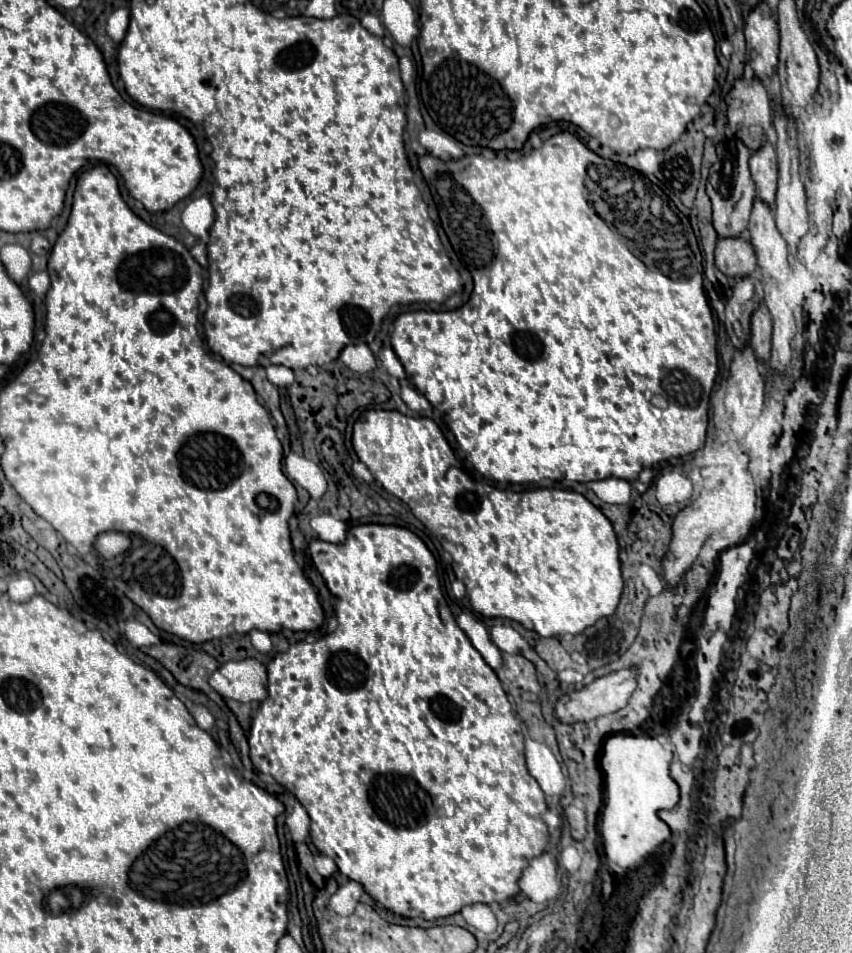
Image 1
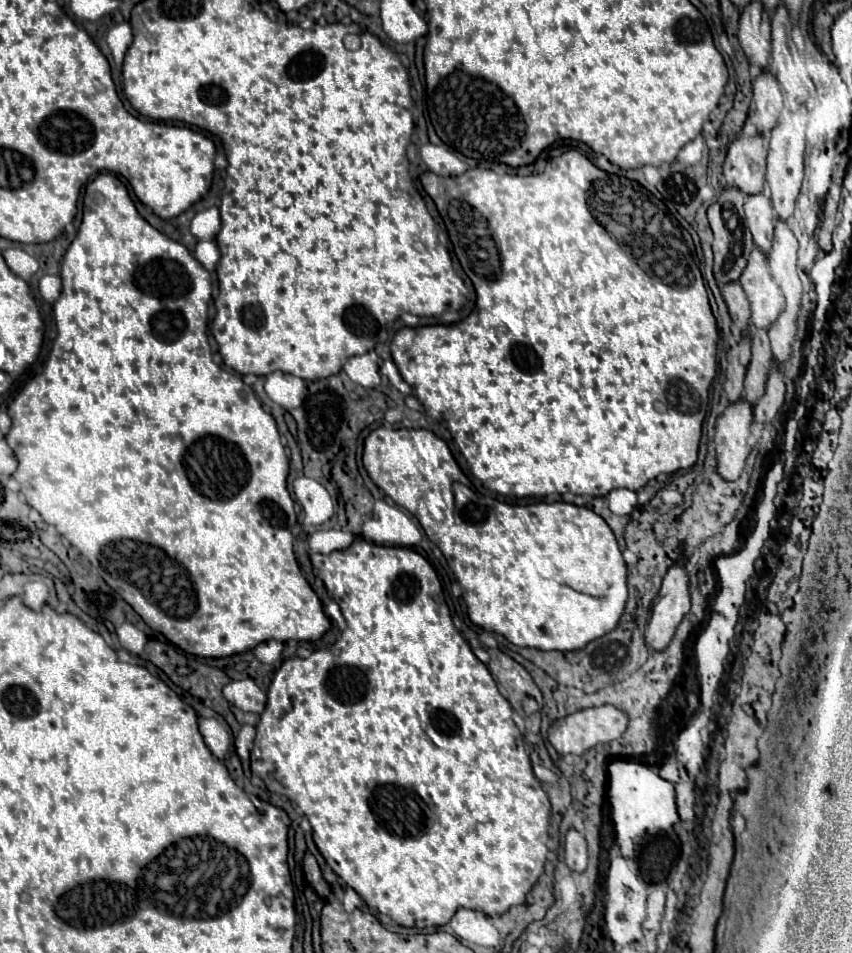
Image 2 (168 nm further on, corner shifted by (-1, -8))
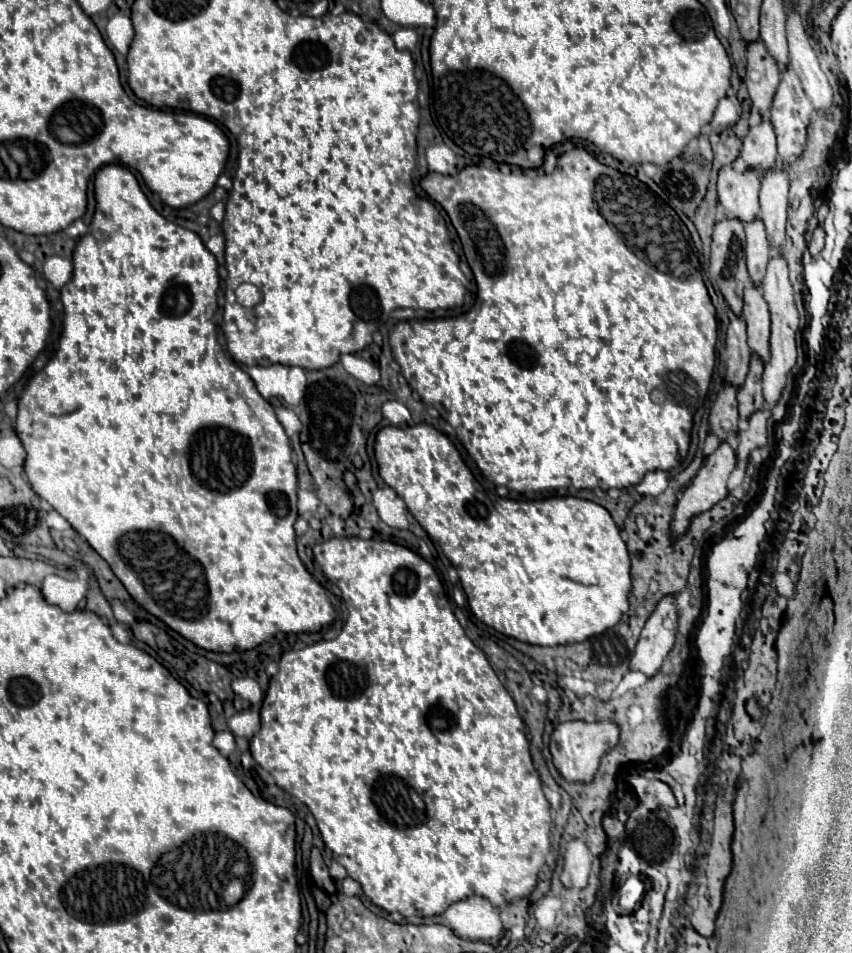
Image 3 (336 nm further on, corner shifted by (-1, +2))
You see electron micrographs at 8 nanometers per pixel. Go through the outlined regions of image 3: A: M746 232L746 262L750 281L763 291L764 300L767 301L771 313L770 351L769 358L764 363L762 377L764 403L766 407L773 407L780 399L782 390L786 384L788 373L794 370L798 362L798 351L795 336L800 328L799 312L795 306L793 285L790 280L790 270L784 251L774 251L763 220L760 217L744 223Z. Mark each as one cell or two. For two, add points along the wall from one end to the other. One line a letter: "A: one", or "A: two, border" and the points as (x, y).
A: two, border (773, 250), (768, 259), (760, 287)

